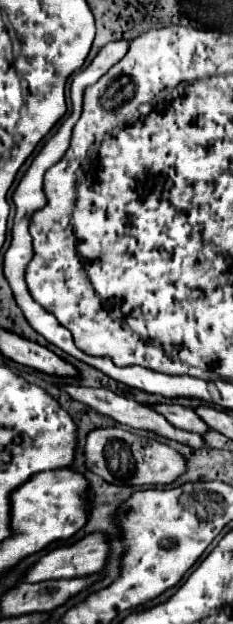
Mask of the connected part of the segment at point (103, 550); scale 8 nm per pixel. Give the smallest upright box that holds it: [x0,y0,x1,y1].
[21,533,107,583]

